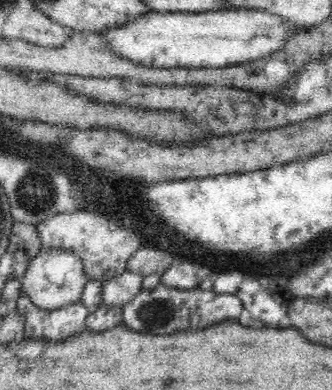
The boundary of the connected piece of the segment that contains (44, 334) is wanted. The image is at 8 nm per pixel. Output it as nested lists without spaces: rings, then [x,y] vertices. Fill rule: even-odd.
[[[24,294],[18,298],[16,307],[17,312],[26,317],[22,336],[46,340],[64,340],[81,333],[90,313],[81,301],[56,310],[41,310]]]

